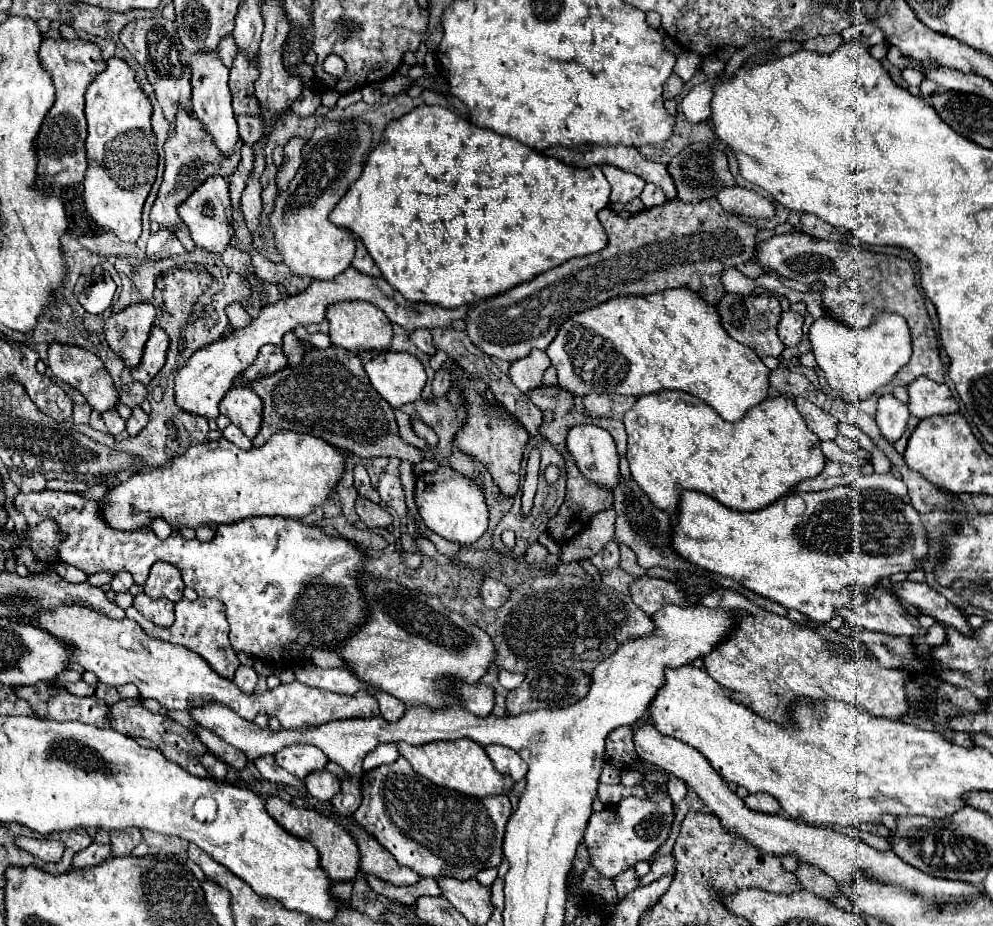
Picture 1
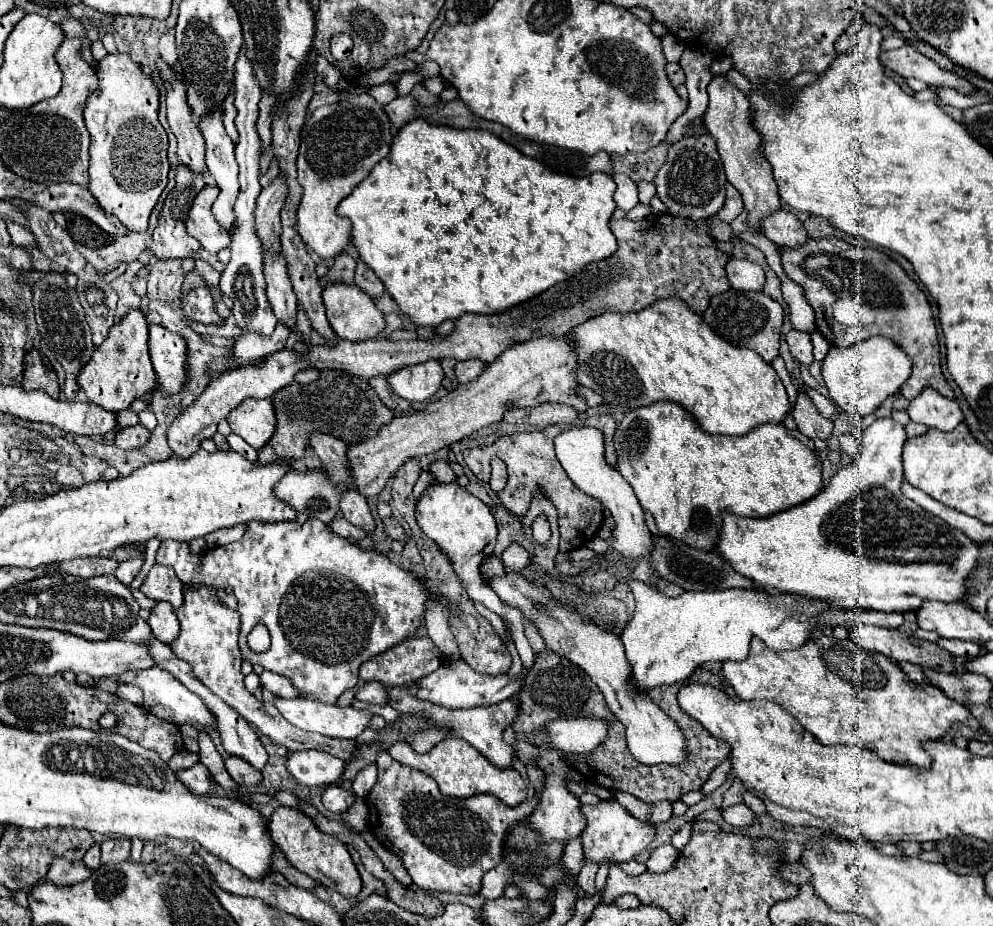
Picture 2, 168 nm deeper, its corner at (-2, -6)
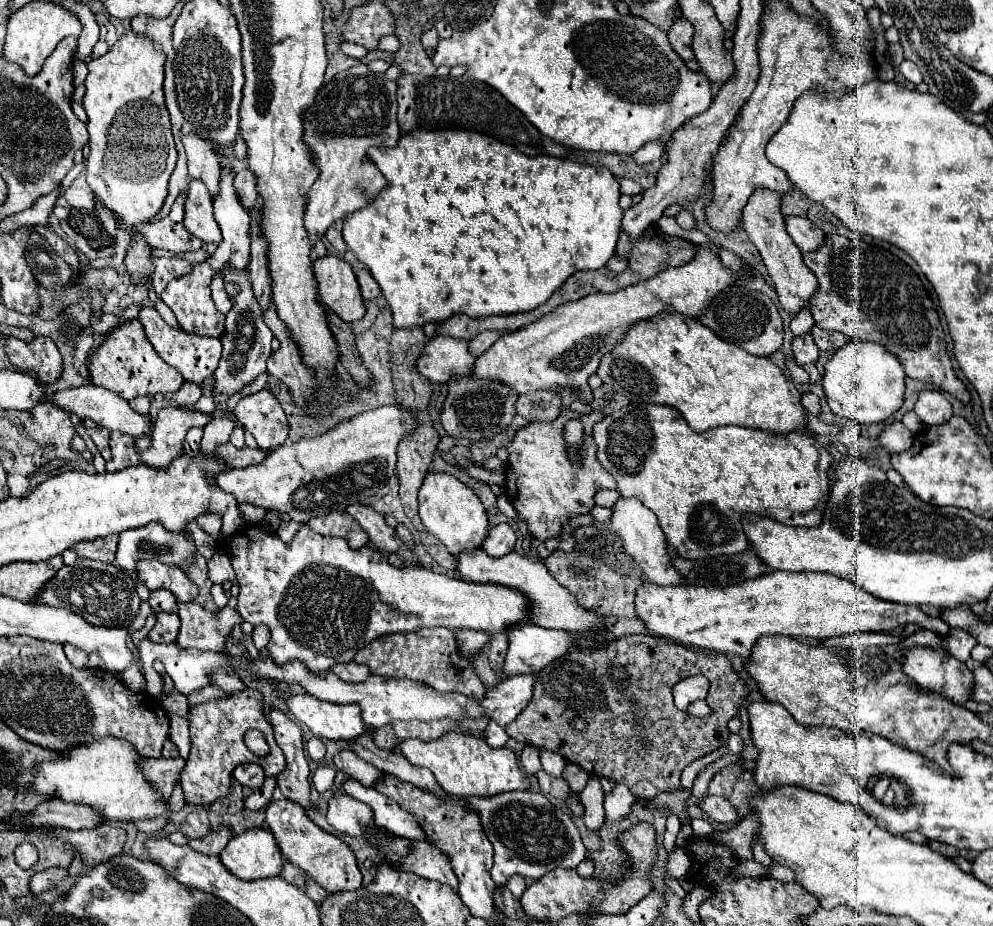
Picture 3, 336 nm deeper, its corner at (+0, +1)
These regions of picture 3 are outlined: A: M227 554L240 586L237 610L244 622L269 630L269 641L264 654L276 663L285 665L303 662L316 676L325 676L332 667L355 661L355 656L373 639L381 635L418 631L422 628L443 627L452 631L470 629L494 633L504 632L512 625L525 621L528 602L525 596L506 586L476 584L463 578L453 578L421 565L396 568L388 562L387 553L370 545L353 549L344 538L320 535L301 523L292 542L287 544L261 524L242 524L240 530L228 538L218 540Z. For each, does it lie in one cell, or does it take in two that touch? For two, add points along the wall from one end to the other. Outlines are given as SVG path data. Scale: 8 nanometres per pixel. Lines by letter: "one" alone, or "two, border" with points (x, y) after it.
A: one

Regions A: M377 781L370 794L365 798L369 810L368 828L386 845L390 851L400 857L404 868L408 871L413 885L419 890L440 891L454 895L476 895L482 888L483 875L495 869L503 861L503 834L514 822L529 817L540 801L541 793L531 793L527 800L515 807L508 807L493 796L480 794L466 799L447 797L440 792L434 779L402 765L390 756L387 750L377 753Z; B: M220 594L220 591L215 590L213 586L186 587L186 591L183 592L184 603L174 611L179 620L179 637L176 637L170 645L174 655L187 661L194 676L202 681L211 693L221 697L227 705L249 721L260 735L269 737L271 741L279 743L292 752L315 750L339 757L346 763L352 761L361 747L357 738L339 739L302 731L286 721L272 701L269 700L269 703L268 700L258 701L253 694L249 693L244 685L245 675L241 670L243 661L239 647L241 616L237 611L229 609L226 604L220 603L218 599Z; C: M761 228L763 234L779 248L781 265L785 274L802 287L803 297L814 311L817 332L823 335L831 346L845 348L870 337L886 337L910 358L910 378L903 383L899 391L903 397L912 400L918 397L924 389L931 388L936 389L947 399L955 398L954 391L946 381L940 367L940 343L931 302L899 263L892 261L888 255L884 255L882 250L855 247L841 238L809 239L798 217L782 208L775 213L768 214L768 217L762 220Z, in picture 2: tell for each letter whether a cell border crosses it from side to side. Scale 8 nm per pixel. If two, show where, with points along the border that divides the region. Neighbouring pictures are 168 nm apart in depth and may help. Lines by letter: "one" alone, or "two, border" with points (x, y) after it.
A: one
B: one
C: two, border (809, 240), (795, 248), (779, 248)

